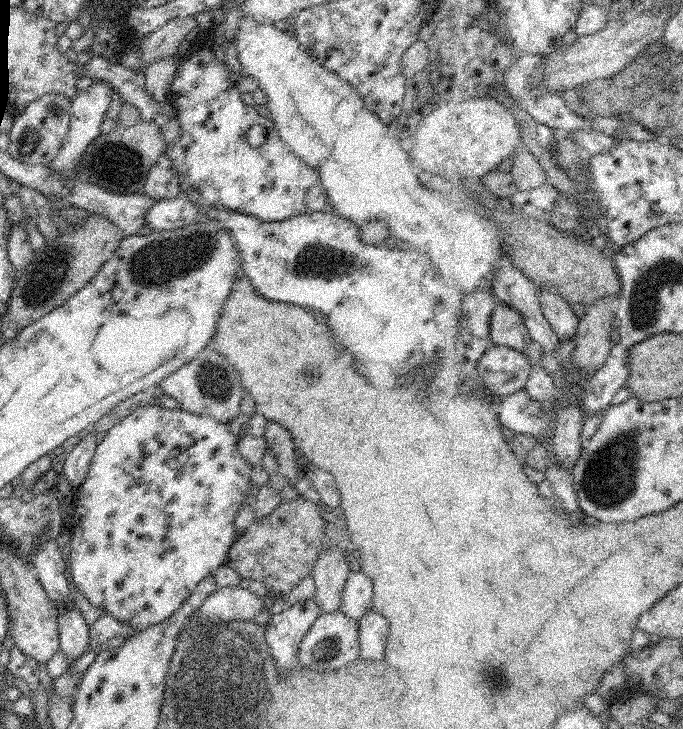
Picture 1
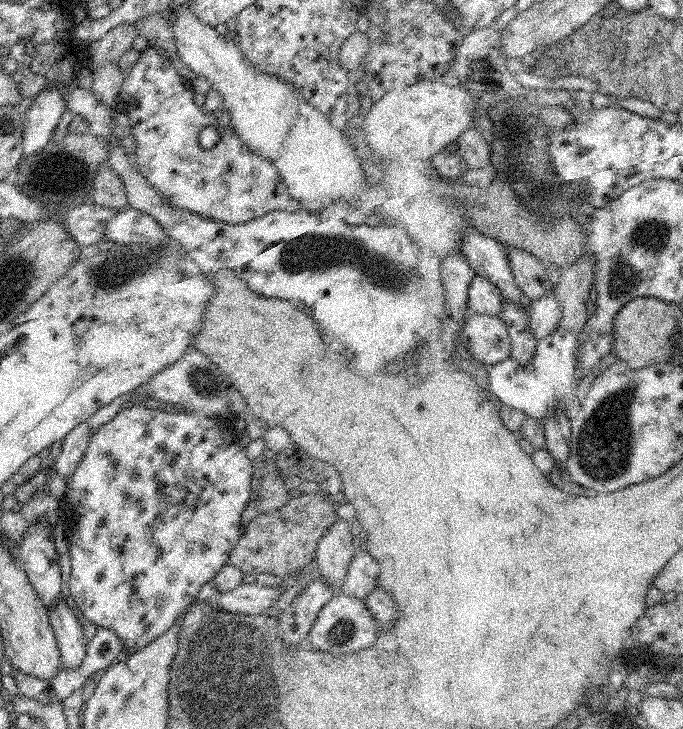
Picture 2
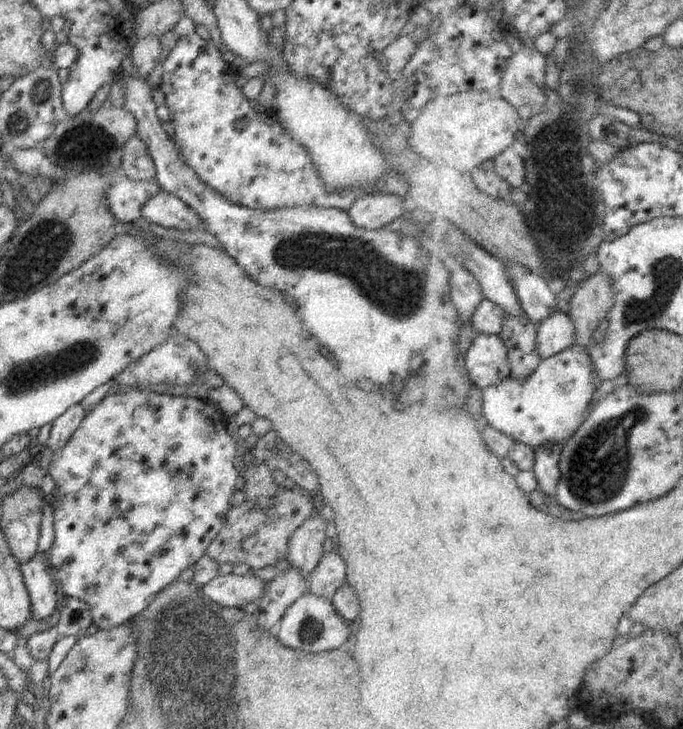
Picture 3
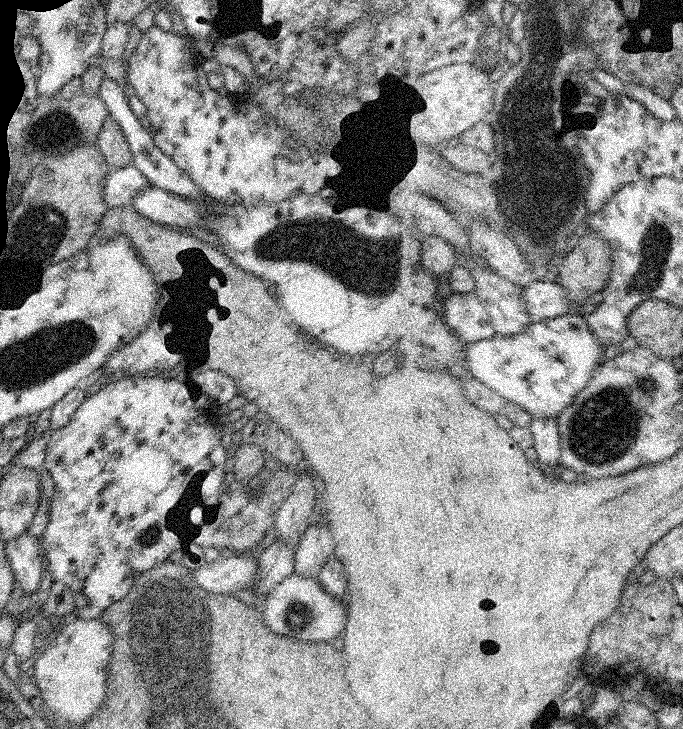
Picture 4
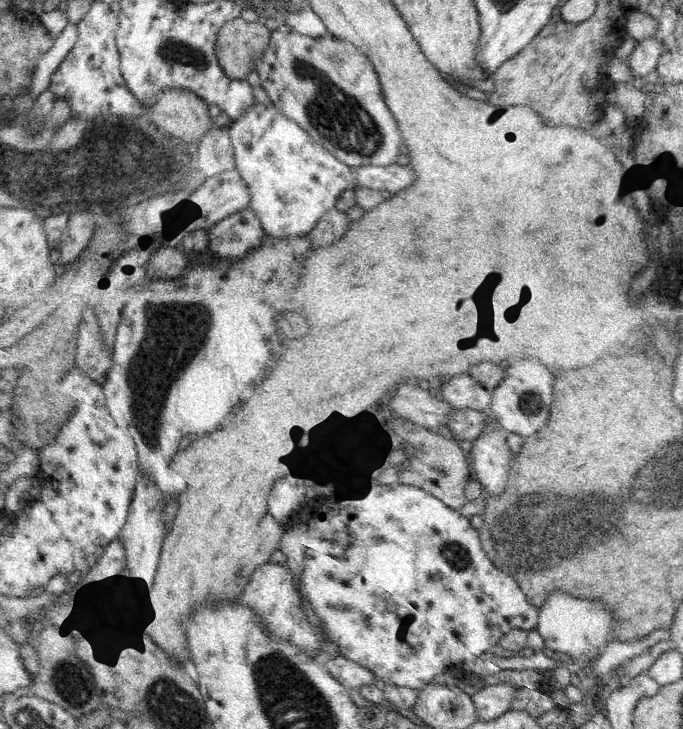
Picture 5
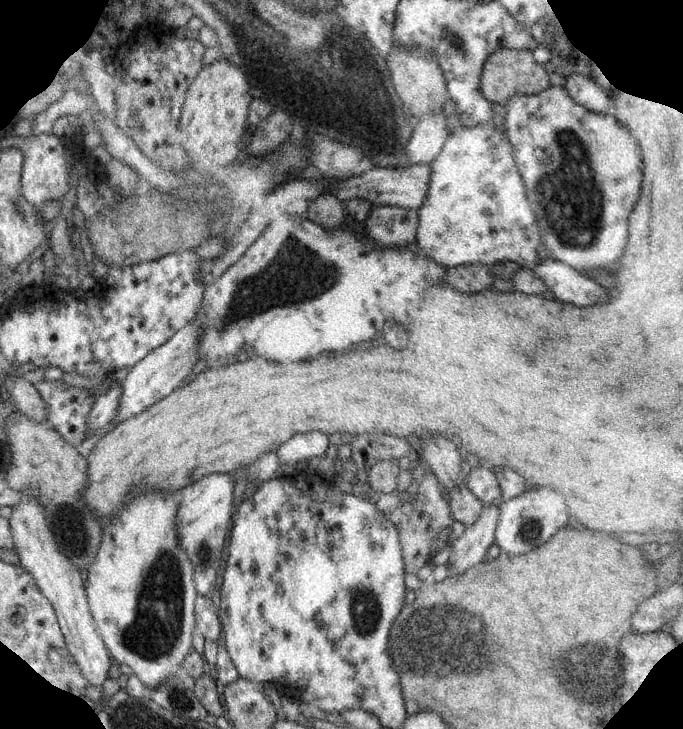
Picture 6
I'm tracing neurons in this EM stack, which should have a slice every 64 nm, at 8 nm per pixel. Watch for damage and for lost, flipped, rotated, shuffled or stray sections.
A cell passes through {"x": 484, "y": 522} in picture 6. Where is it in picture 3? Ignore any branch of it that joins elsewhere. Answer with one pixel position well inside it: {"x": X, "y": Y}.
{"x": 233, "y": 591}

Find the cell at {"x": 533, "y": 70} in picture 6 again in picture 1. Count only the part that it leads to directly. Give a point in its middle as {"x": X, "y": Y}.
{"x": 662, "y": 368}

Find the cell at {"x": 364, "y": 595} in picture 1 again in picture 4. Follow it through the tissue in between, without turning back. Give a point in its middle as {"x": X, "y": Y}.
{"x": 317, "y": 548}

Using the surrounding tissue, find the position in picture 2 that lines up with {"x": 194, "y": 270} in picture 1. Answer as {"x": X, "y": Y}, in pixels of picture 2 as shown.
{"x": 154, "y": 278}

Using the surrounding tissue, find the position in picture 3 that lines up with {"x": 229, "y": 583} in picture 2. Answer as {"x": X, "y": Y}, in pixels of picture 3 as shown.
{"x": 206, "y": 571}

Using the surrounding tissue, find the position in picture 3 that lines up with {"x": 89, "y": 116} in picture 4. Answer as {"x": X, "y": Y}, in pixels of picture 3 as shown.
{"x": 114, "y": 126}

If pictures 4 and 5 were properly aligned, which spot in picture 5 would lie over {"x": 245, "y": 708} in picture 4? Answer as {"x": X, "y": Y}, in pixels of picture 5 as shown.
{"x": 624, "y": 449}

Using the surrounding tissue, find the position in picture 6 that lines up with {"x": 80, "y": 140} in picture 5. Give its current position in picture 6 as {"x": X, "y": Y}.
{"x": 318, "y": 45}

